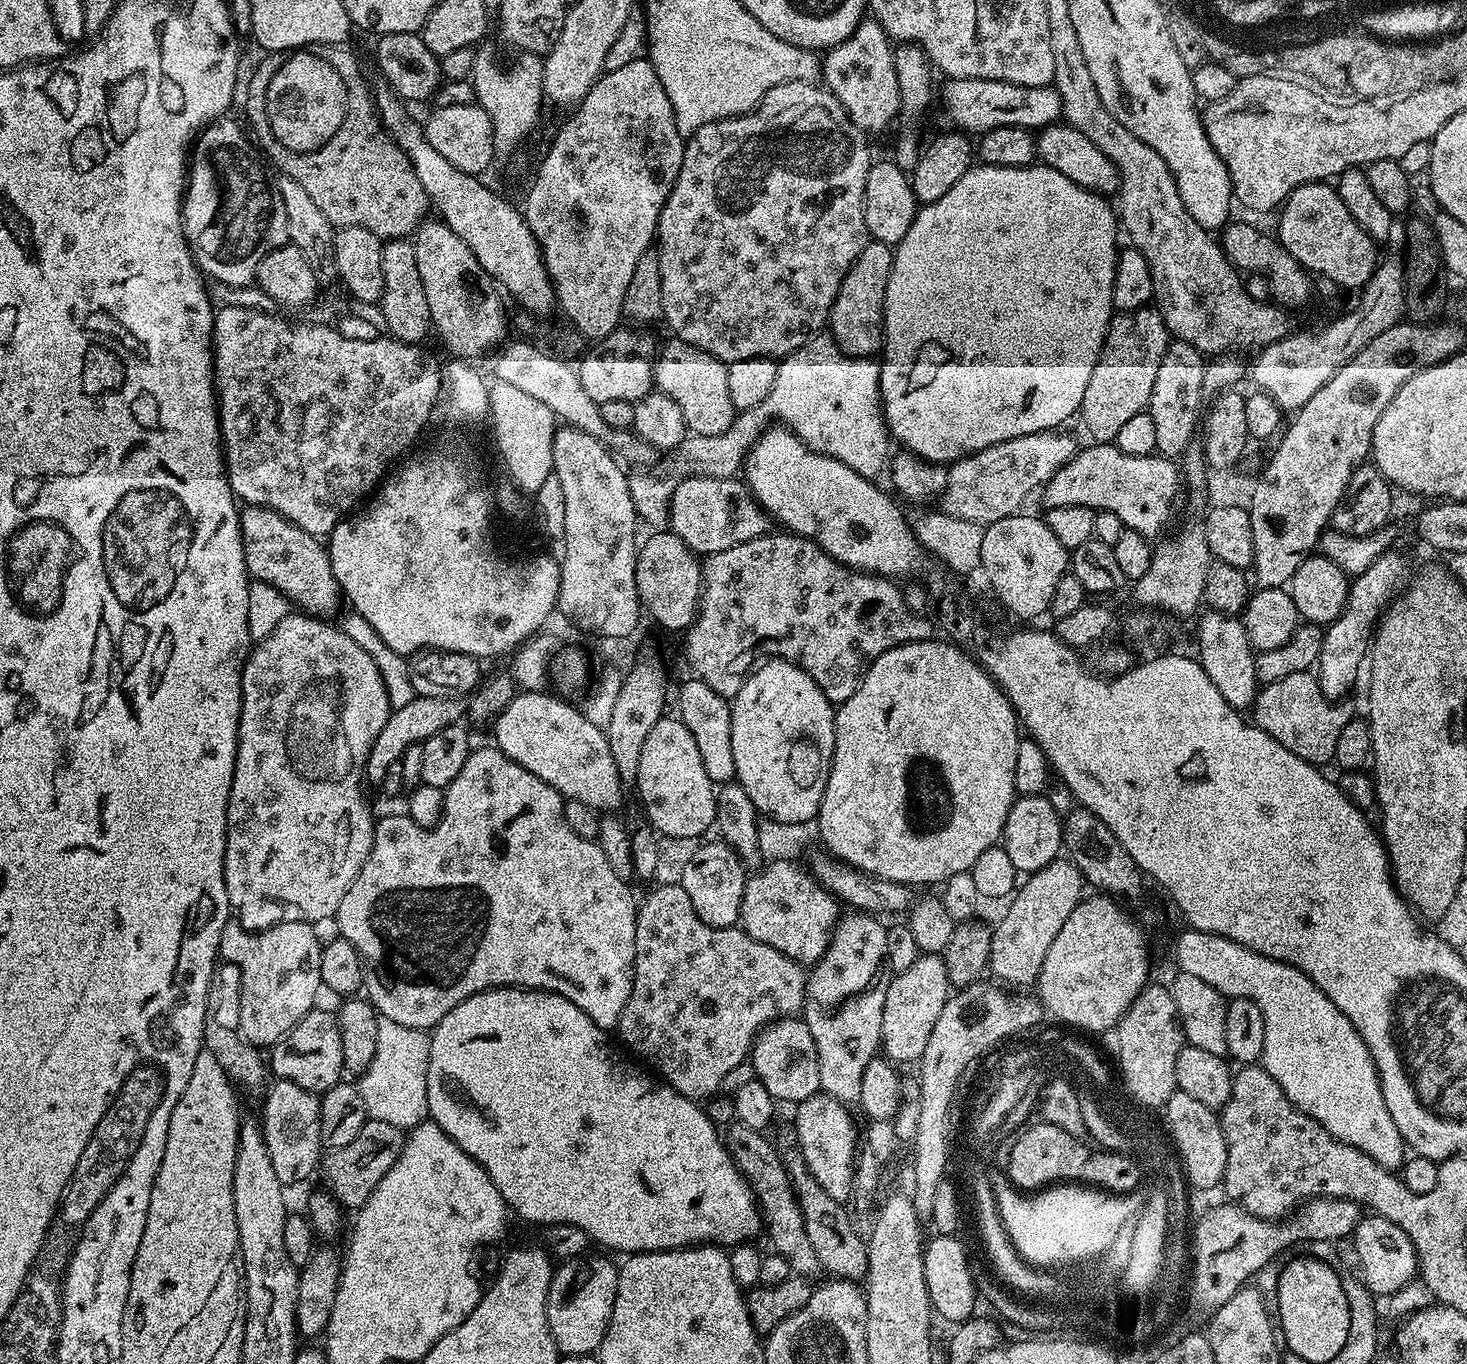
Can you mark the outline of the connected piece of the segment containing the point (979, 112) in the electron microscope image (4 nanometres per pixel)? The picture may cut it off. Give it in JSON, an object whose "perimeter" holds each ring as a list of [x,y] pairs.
{"perimeter":[[[966,78],[965,80],[947,81],[948,85],[944,88],[944,108],[948,111],[950,119],[956,122],[955,127],[965,133],[983,134],[995,127],[1014,127],[1018,126],[1027,130],[1039,130],[1047,124],[1055,124],[1061,119],[1060,95],[1057,94],[1055,87],[1049,86],[1018,86],[1010,82],[1001,80],[983,80],[982,78]]]}

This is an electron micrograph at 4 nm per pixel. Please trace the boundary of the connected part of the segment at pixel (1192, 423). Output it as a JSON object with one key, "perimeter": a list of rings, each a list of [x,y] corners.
{"perimeter":[[[1173,339],[1171,343],[1169,343],[1168,349],[1166,350],[1166,354],[1162,358],[1162,362],[1158,366],[1158,374],[1154,378],[1154,390],[1150,394],[1150,402],[1148,403],[1147,411],[1151,412],[1152,417],[1154,418],[1154,431],[1158,438],[1158,442],[1156,443],[1156,452],[1161,456],[1166,456],[1169,458],[1180,458],[1183,457],[1184,453],[1188,451],[1188,449],[1193,445],[1194,440],[1192,440],[1192,435],[1197,435],[1198,432],[1198,423],[1202,414],[1202,408],[1200,412],[1200,399],[1206,396],[1204,390],[1204,369],[1206,367],[1206,356],[1205,353],[1199,352],[1194,346],[1190,346],[1190,342],[1186,342],[1185,340],[1177,340]]]}

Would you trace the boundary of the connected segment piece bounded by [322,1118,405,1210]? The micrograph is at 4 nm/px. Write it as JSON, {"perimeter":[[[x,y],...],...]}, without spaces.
{"perimeter":[[[369,1118],[362,1126],[362,1130],[358,1130],[358,1134],[348,1145],[333,1148],[323,1157],[323,1187],[331,1192],[335,1200],[345,1209],[360,1209],[370,1198],[370,1194],[374,1194],[386,1170],[394,1166],[398,1154],[404,1148],[404,1138],[405,1133],[399,1128],[390,1126],[390,1122],[378,1122]]]}

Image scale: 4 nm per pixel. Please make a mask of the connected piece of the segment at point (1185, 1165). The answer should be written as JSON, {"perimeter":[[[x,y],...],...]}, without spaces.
{"perimeter":[[[1179,1090],[1172,1093],[1172,1097],[1162,1109],[1162,1115],[1168,1119],[1167,1131],[1175,1144],[1175,1151],[1179,1155],[1183,1175],[1196,1188],[1212,1188],[1221,1183],[1226,1170],[1226,1138],[1220,1127],[1220,1116],[1213,1109],[1202,1106],[1202,1102],[1190,1098],[1190,1094]]]}

